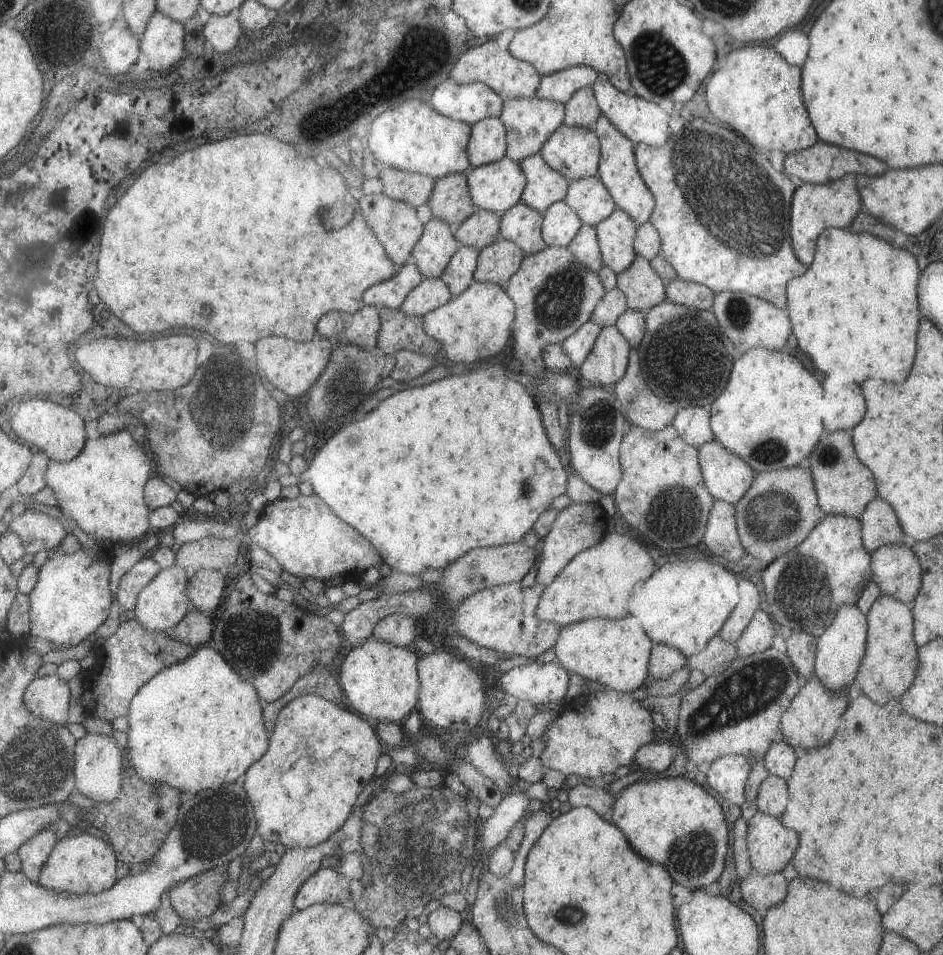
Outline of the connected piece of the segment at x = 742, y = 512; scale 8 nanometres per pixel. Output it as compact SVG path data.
M798 465L754 473L751 486L734 504L734 511L742 547L765 566L793 550L824 517L817 504L812 474Z

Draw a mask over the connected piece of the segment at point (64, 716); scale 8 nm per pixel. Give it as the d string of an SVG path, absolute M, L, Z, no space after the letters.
M59 676L36 678L25 691L24 699L35 716L60 725L70 722L71 688Z

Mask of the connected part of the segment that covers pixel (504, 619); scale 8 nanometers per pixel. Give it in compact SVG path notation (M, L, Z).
M514 582L481 589L466 596L452 616L456 635L495 652L534 659L554 646L560 629L556 624L539 620L534 615L544 588L545 586L537 582L526 588L521 586L520 582Z

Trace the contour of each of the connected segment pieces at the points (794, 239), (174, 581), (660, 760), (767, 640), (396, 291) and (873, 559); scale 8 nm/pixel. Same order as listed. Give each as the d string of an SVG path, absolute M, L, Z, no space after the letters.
M846 174L837 180L820 185L802 182L800 186L797 186L792 194L790 206L790 245L797 260L808 267L813 260L813 248L815 248L818 234L827 227L849 229L860 211L861 203L856 175Z
M173 564L161 569L136 596L136 606L133 609L135 620L149 631L167 632L185 616L190 609L190 600L186 595L184 570Z
M670 740L643 745L635 751L633 762L641 770L658 773L672 763L676 751Z
M759 609L753 613L746 629L733 644L736 648L737 656L748 657L771 647L771 638L775 636L771 619L764 611Z
M410 260L396 269L392 277L366 288L362 294L362 301L376 308L399 310L403 299L422 279L422 274Z
M881 545L870 553L870 569L872 575L869 581L880 588L881 594L908 604L917 596L921 584L921 567L913 551L905 545Z

